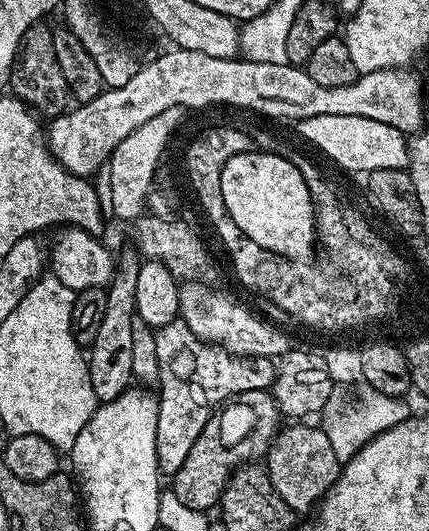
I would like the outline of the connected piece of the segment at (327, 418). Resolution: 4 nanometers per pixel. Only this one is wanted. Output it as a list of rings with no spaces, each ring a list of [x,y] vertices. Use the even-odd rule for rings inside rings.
[[[341,385],[334,386],[331,397],[328,398],[327,404],[321,414],[319,426],[327,435],[334,448],[335,457],[339,459],[341,464],[348,461],[363,447],[363,445],[374,439],[381,432],[385,432],[395,425],[401,424],[403,421],[412,418],[408,400],[398,396],[383,395],[377,392],[367,393],[361,401],[356,401],[351,397],[350,393]]]

